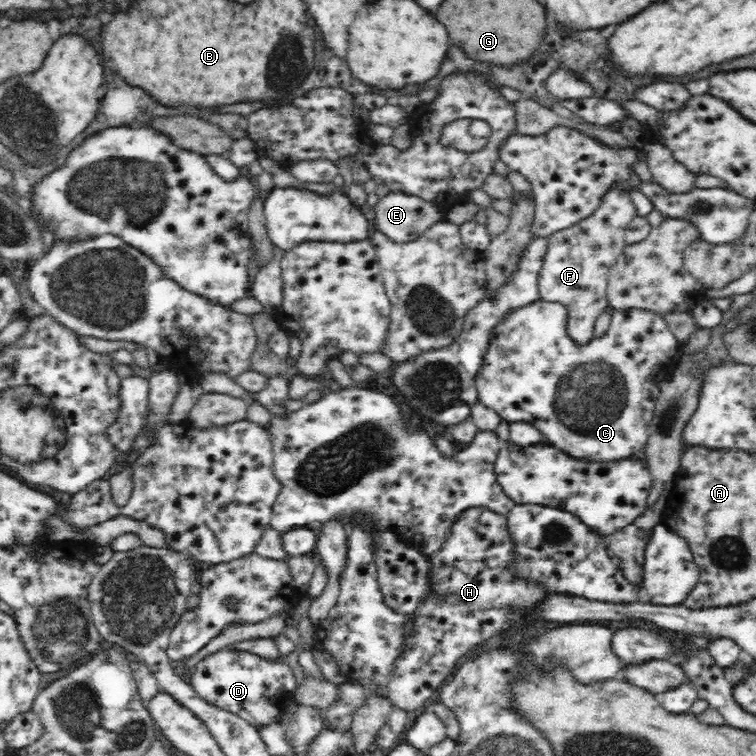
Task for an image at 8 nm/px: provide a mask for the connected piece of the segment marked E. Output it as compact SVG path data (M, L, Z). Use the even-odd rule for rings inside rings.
M390 192L373 207L376 213L373 229L400 243L412 243L428 227L443 220L436 203L403 192Z

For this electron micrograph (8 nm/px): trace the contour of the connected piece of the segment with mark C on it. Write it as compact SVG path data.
M539 299L529 306L510 310L504 316L504 320L495 327L495 330L492 330L491 342L487 354L484 356L483 366L475 380L479 402L495 410L502 419L509 423L527 422L532 424L545 438L546 444L552 445L572 458L586 458L586 460L594 460L594 462L612 462L612 460L620 461L624 458L640 456L642 454L641 448L644 448L648 442L649 422L652 420L655 402L660 394L658 382L654 382L654 378L660 373L668 374L670 368L676 365L678 356L682 351L681 344L674 337L666 319L661 314L649 310L626 309L614 310L606 334L600 338L594 337L588 344L580 347L567 334L568 309L566 308L567 306L561 302L547 302L547 300Z

